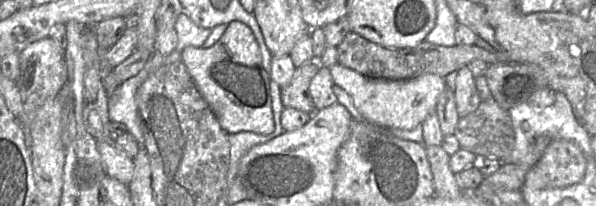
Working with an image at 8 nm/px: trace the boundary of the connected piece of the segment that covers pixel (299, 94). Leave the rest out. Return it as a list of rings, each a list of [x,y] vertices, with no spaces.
[[[313,60],[295,69],[291,82],[281,90],[284,108],[295,108],[312,113],[315,107],[309,93],[309,86],[319,67],[318,61]]]

